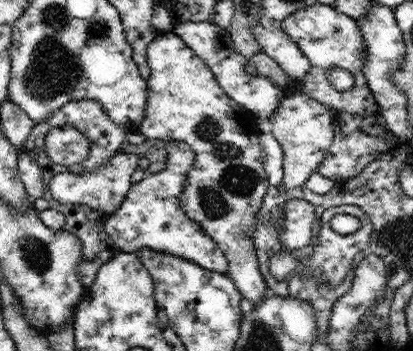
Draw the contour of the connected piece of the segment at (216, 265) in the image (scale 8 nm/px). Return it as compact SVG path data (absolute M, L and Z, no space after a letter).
M170 141L166 148L166 168L154 174L146 174L140 182L133 183L120 209L108 216L104 230L122 252L136 254L142 247L148 247L159 253L191 260L200 268L226 274L228 259L220 246L205 235L200 225L190 220L180 208L180 195L187 173L193 166L195 153L188 144L180 141Z

